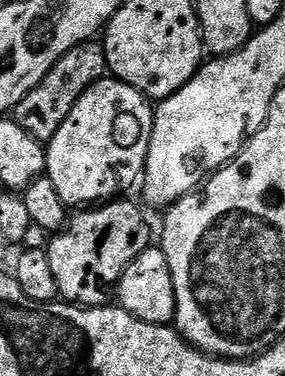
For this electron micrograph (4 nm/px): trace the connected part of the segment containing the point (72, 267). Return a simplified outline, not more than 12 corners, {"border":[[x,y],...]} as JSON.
{"border":[[138,202],[67,220],[45,250],[77,307],[112,302],[152,246]]}

